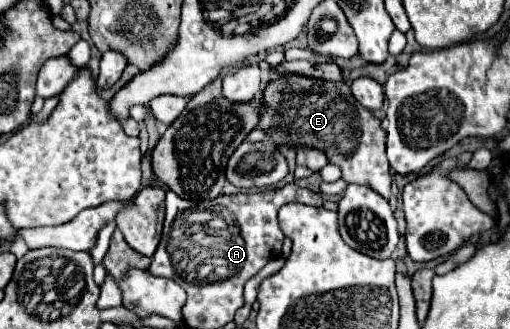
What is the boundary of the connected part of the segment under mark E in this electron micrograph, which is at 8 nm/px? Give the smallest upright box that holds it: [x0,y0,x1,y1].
[259,76,391,200]

